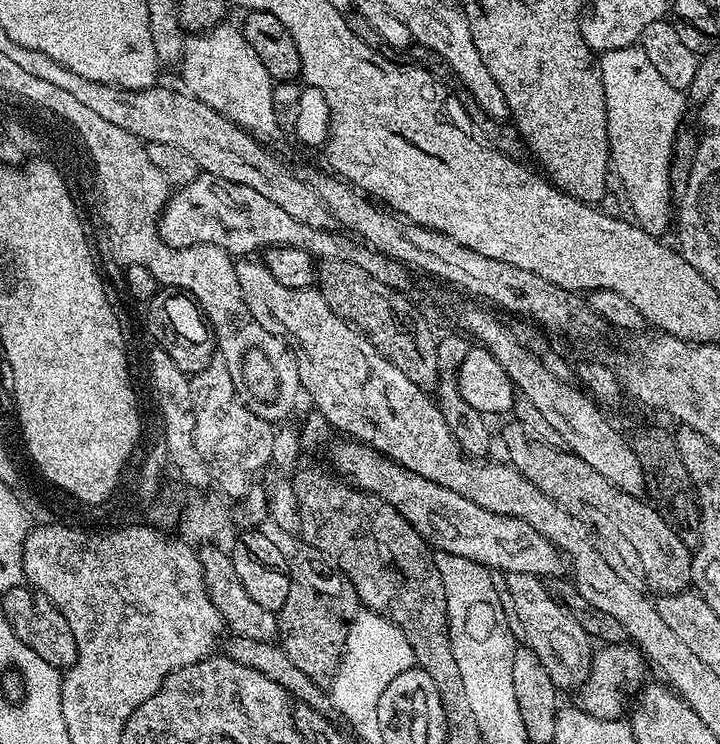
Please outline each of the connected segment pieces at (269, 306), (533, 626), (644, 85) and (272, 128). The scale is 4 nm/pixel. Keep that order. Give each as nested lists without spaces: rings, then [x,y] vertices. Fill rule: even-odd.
[[[242,258],[239,259],[236,263],[236,270],[235,274],[238,276],[238,284],[239,289],[242,290],[242,298],[246,302],[246,306],[250,310],[250,314],[252,317],[260,323],[264,329],[267,330],[270,334],[274,334],[275,336],[280,337],[281,340],[284,341],[285,345],[290,349],[293,357],[294,357],[294,370],[300,376],[300,386],[301,389],[306,393],[308,392],[308,396],[310,399],[316,403],[315,411],[319,413],[319,415],[324,416],[326,418],[326,422],[331,426],[333,429],[340,429],[350,435],[353,439],[362,442],[363,444],[367,444],[372,449],[375,449],[379,453],[383,453],[388,459],[393,460],[393,462],[400,464],[408,471],[413,471],[414,474],[421,475],[422,478],[429,479],[430,482],[437,483],[438,486],[446,487],[446,488],[455,488],[454,493],[460,494],[463,498],[470,499],[471,502],[476,502],[478,506],[482,506],[483,510],[492,511],[496,515],[504,515],[504,516],[513,516],[516,519],[525,520],[526,523],[532,524],[534,530],[541,533],[542,536],[545,536],[551,543],[553,543],[556,548],[562,550],[563,555],[565,557],[570,558],[572,556],[572,562],[570,558],[570,568],[576,571],[576,576],[574,575],[574,583],[582,594],[582,598],[586,598],[586,602],[590,602],[590,606],[598,606],[598,610],[602,610],[602,614],[610,614],[610,618],[614,618],[617,622],[623,626],[625,633],[635,643],[639,646],[640,650],[644,654],[645,661],[648,661],[652,654],[654,654],[654,648],[660,648],[660,650],[666,650],[666,664],[670,664],[670,656],[672,656],[672,660],[674,662],[678,662],[678,660],[684,660],[684,658],[680,658],[680,656],[688,656],[689,654],[680,654],[680,652],[684,652],[682,650],[682,638],[678,638],[678,634],[674,634],[674,630],[670,630],[670,626],[666,626],[666,622],[662,622],[662,614],[658,614],[658,610],[656,609],[653,597],[651,595],[643,596],[642,593],[639,592],[638,589],[635,588],[634,585],[631,584],[630,581],[627,580],[624,576],[619,576],[618,573],[612,569],[612,564],[610,561],[607,560],[606,557],[603,556],[602,553],[599,552],[598,549],[592,545],[592,540],[588,537],[589,529],[586,525],[581,522],[580,520],[575,520],[572,515],[565,510],[562,506],[558,506],[556,503],[553,502],[549,496],[543,492],[542,490],[538,490],[538,486],[534,486],[534,482],[530,482],[525,478],[525,476],[521,473],[516,471],[515,468],[509,466],[507,463],[501,462],[501,464],[488,464],[489,462],[480,462],[476,463],[473,462],[468,456],[465,455],[464,449],[462,447],[461,441],[458,439],[457,436],[451,433],[449,426],[446,424],[446,420],[444,420],[442,414],[440,413],[439,406],[435,399],[430,400],[428,398],[429,393],[427,391],[421,390],[418,385],[414,382],[410,382],[410,378],[406,378],[406,374],[402,374],[402,370],[398,370],[398,366],[394,366],[394,362],[390,362],[383,354],[377,350],[376,347],[369,342],[365,334],[361,332],[358,328],[353,327],[347,321],[343,320],[342,317],[339,317],[338,314],[334,314],[334,311],[330,310],[330,306],[326,304],[326,299],[323,298],[323,295],[317,290],[315,287],[311,288],[294,288],[288,286],[282,286],[280,282],[275,281],[273,274],[265,268],[263,261],[256,260],[256,262],[252,261],[255,259],[252,258]]]
[[[519,570],[507,573],[507,578],[511,597],[514,598],[515,613],[518,614],[518,632],[522,640],[524,635],[523,643],[540,659],[553,682],[560,686],[579,685],[592,666],[594,648],[588,633],[550,595],[548,585],[541,577]]]
[[[639,46],[605,52],[600,60],[610,168],[624,188],[633,219],[647,232],[648,226],[643,222],[648,220],[650,202],[644,200],[644,190],[650,188],[652,176],[664,176],[664,180],[669,180],[674,142],[682,116],[688,110],[686,95],[681,89],[669,86]]]
[[[231,23],[216,25],[207,34],[192,34],[184,41],[182,69],[187,95],[220,112],[245,132],[251,133],[261,142],[269,142],[281,135],[274,118],[272,75],[258,62],[258,54],[250,50],[243,31],[231,28]]]

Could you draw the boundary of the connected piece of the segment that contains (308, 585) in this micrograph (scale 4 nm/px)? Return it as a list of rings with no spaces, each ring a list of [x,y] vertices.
[[[300,546],[300,549],[287,561],[286,571],[290,578],[290,591],[286,593],[286,602],[282,602],[279,612],[276,613],[278,643],[290,658],[290,662],[294,662],[294,666],[298,666],[298,670],[302,670],[306,678],[310,678],[315,684],[327,685],[336,675],[336,667],[344,655],[348,625],[356,617],[356,613],[361,611],[360,599],[350,581],[313,548]]]

